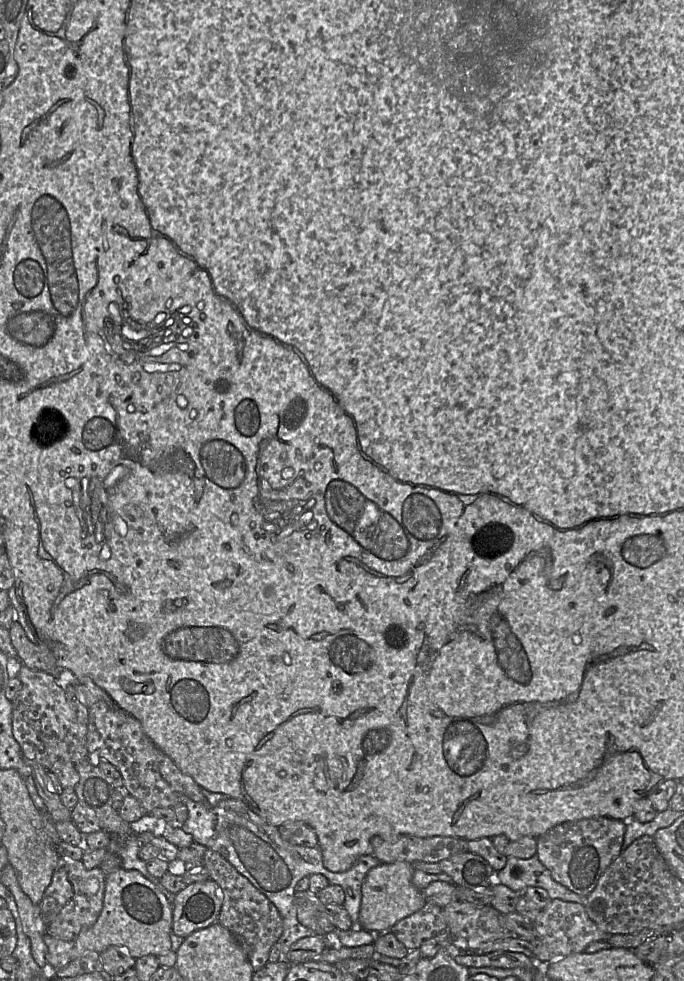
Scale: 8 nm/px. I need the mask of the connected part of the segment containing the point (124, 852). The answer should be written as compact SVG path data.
M132 833L125 842L124 846L118 846L118 843L114 838L111 839L110 846L107 848L108 851L116 853L121 857L122 868L126 870L137 870L144 877L146 877L150 882L157 886L157 888L166 896L169 903L173 904L174 894L165 889L161 883L160 879L149 874L146 862L144 862L139 857L139 851L142 844L140 843L137 834Z

